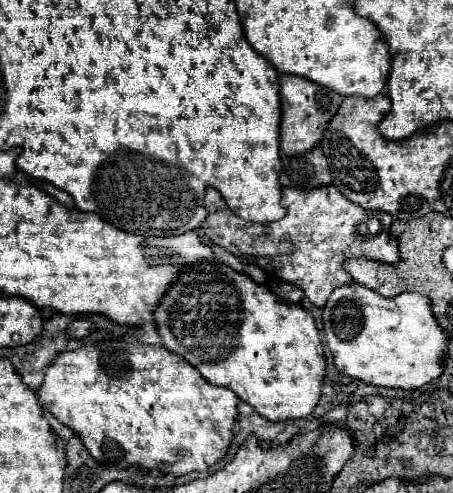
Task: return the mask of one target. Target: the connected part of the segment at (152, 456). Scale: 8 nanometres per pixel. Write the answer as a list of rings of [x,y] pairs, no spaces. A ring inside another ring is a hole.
[[[88,344],[88,346],[82,346],[78,350],[58,354],[54,364],[46,368],[44,384],[38,390],[38,400],[48,412],[52,412],[56,416],[58,422],[72,428],[74,434],[80,436],[80,440],[84,442],[84,446],[92,454],[92,458],[102,462],[104,466],[116,466],[116,468],[142,466],[146,470],[160,470],[164,474],[176,470],[176,476],[184,476],[184,474],[194,472],[194,470],[196,472],[206,472],[210,466],[214,466],[220,458],[226,456],[228,446],[230,446],[232,436],[234,436],[232,428],[234,428],[234,422],[238,418],[238,402],[240,402],[232,390],[206,382],[198,374],[198,370],[194,370],[194,366],[190,366],[184,358],[178,358],[178,354],[166,350],[164,346],[146,346],[146,344],[122,344],[118,348],[106,348],[104,344]]]

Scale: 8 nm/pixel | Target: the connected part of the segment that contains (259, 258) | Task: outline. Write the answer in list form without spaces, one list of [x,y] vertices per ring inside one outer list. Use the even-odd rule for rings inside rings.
[[[336,186],[314,190],[284,188],[282,206],[288,214],[286,218],[270,224],[254,224],[232,216],[232,210],[221,194],[212,187],[206,189],[204,203],[208,216],[202,230],[216,246],[226,248],[246,264],[260,266],[282,282],[298,286],[318,308],[326,304],[334,288],[352,282],[352,276],[344,270],[344,260],[364,256],[386,264],[400,262],[398,240],[390,234],[394,218],[386,212],[366,210],[350,202]]]

